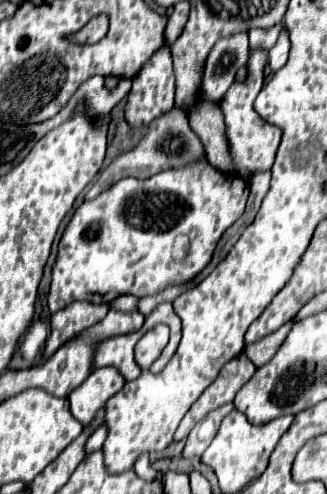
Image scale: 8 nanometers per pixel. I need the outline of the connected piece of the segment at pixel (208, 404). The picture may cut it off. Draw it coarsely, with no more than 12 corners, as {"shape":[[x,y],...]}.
{"shape":[[245,353],[224,365],[175,431],[181,441],[213,409],[231,403],[255,365]]}

